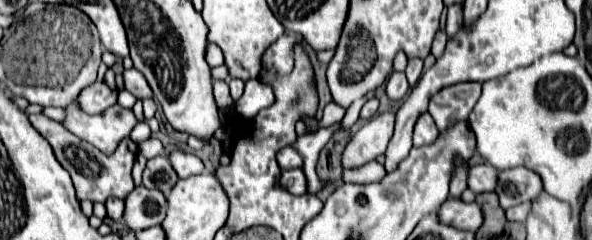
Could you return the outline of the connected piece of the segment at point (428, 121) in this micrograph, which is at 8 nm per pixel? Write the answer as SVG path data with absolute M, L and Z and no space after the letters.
M430 113L420 115L416 127L414 127L414 147L422 147L422 145L432 145L438 137L438 129L430 117Z

